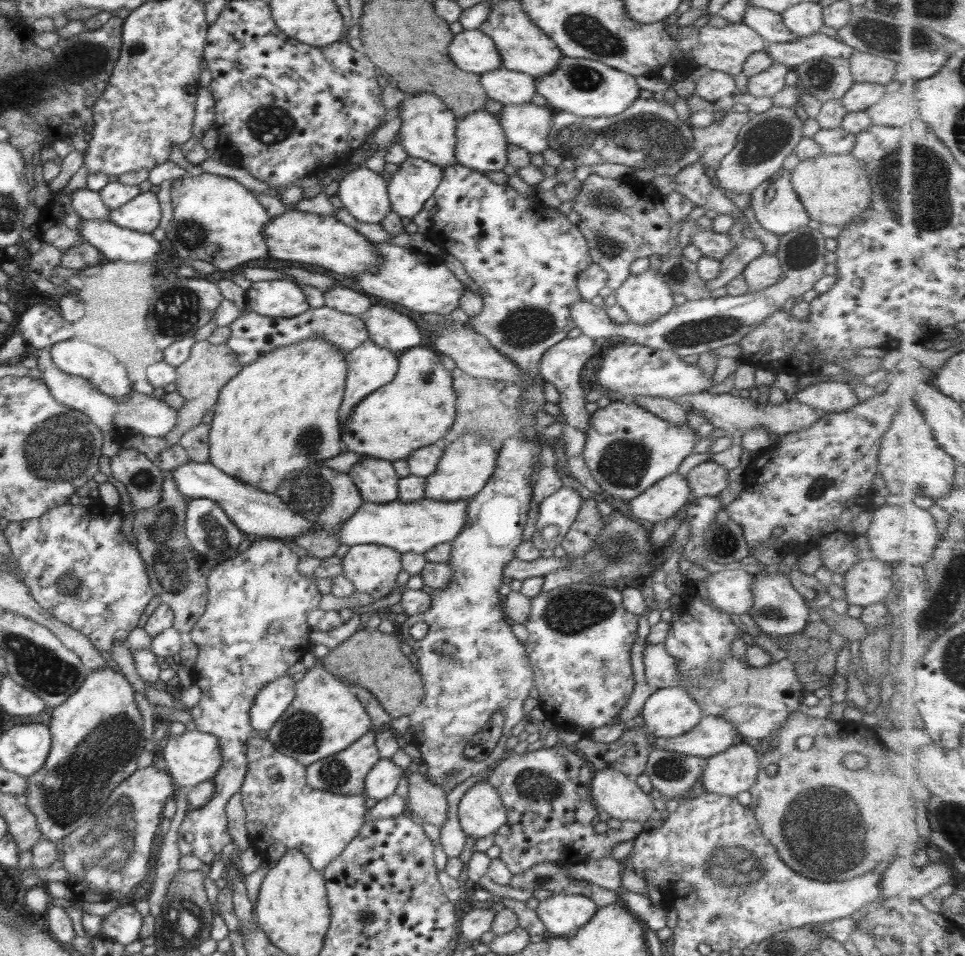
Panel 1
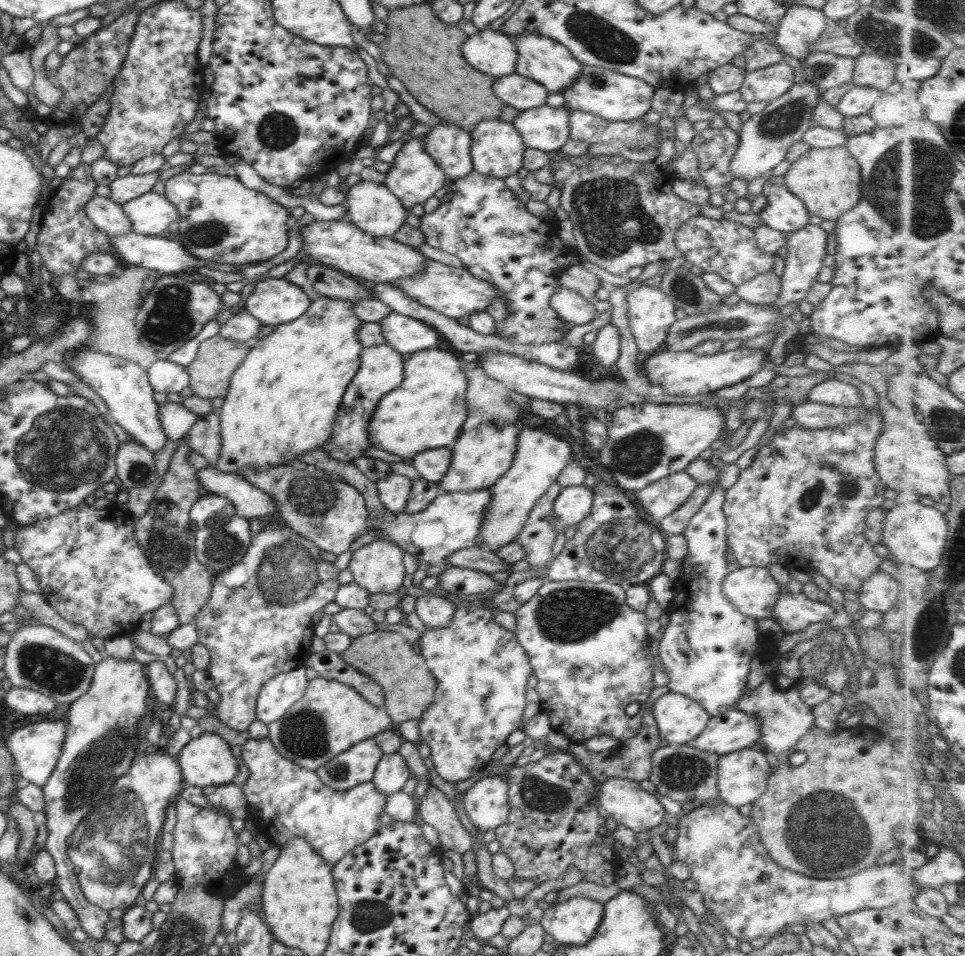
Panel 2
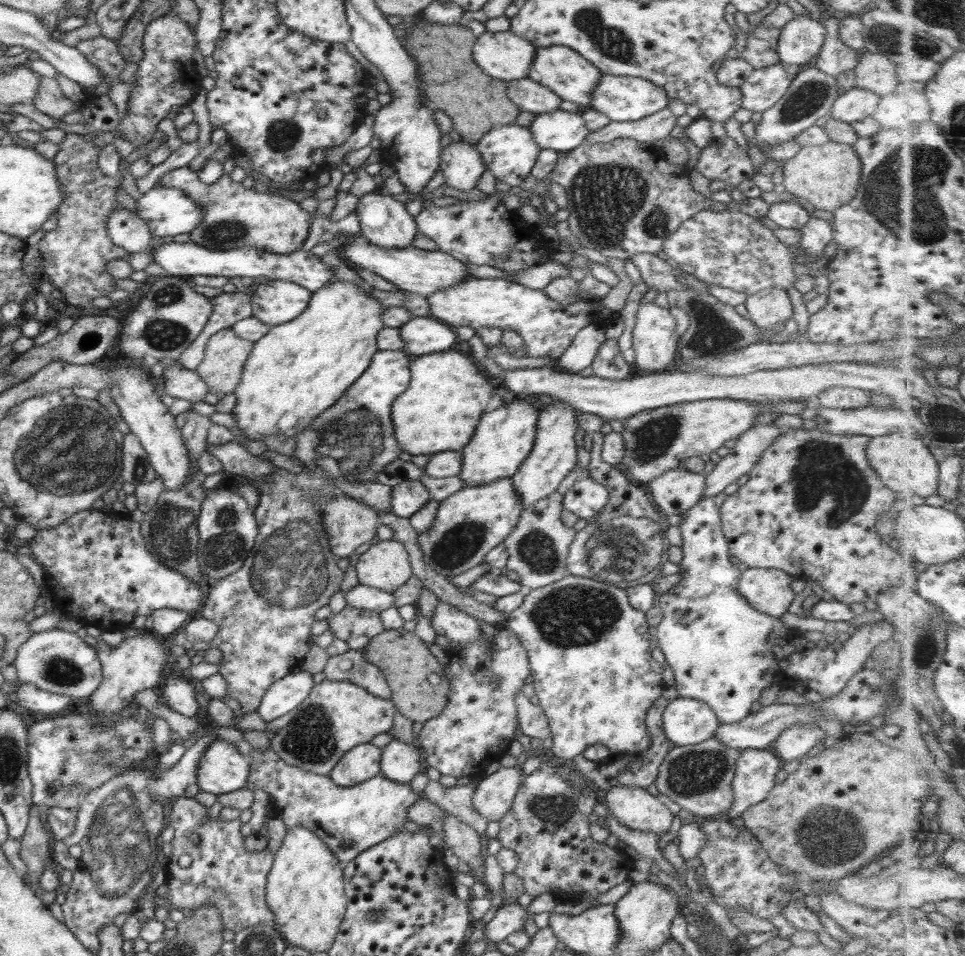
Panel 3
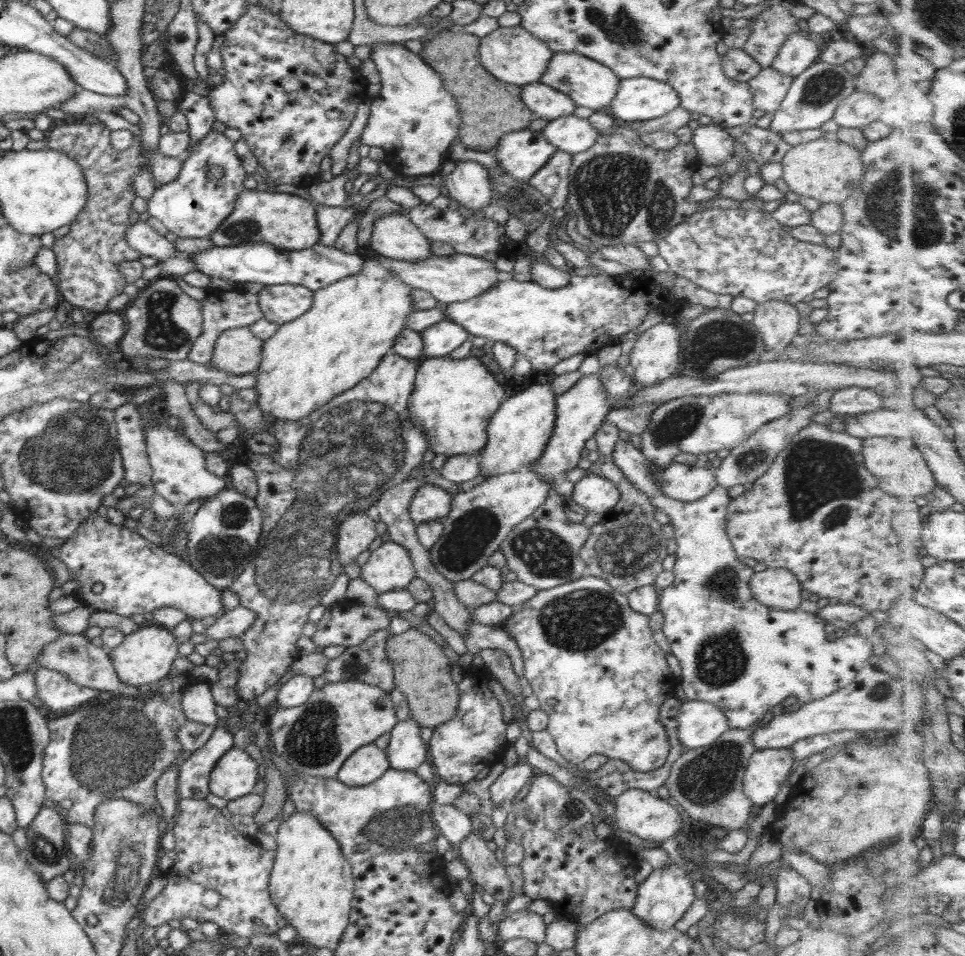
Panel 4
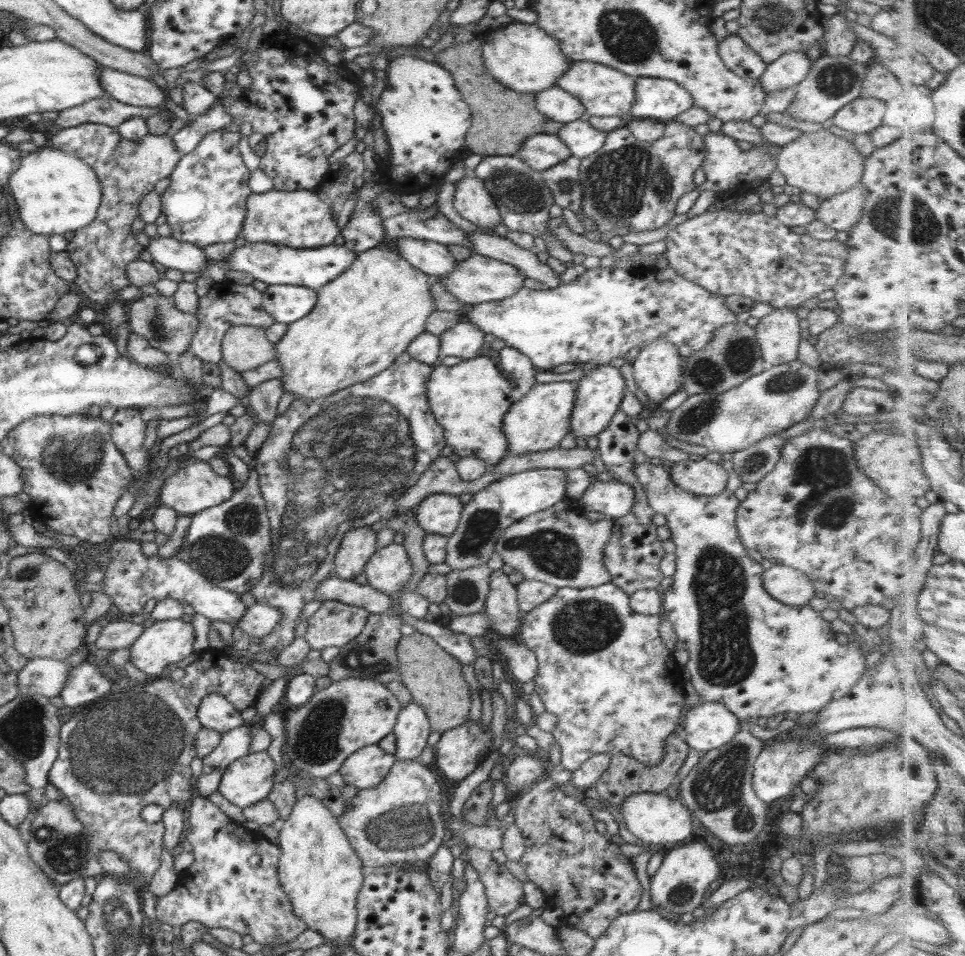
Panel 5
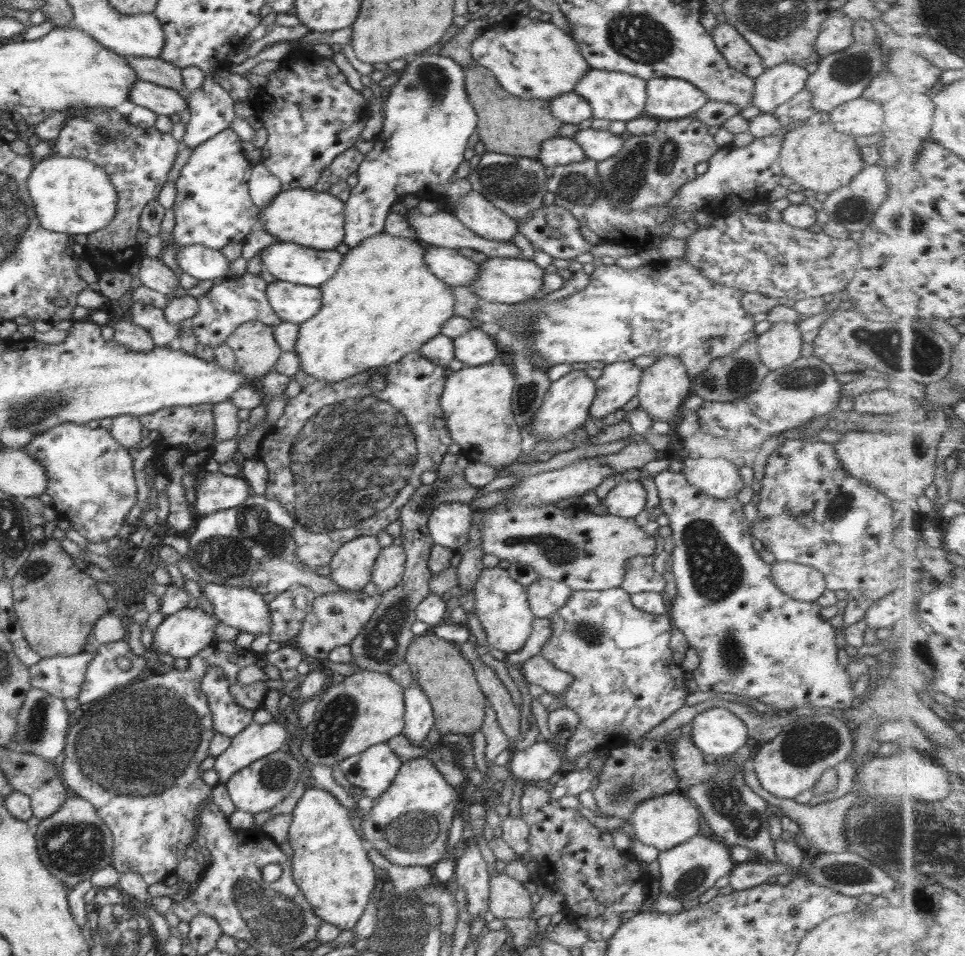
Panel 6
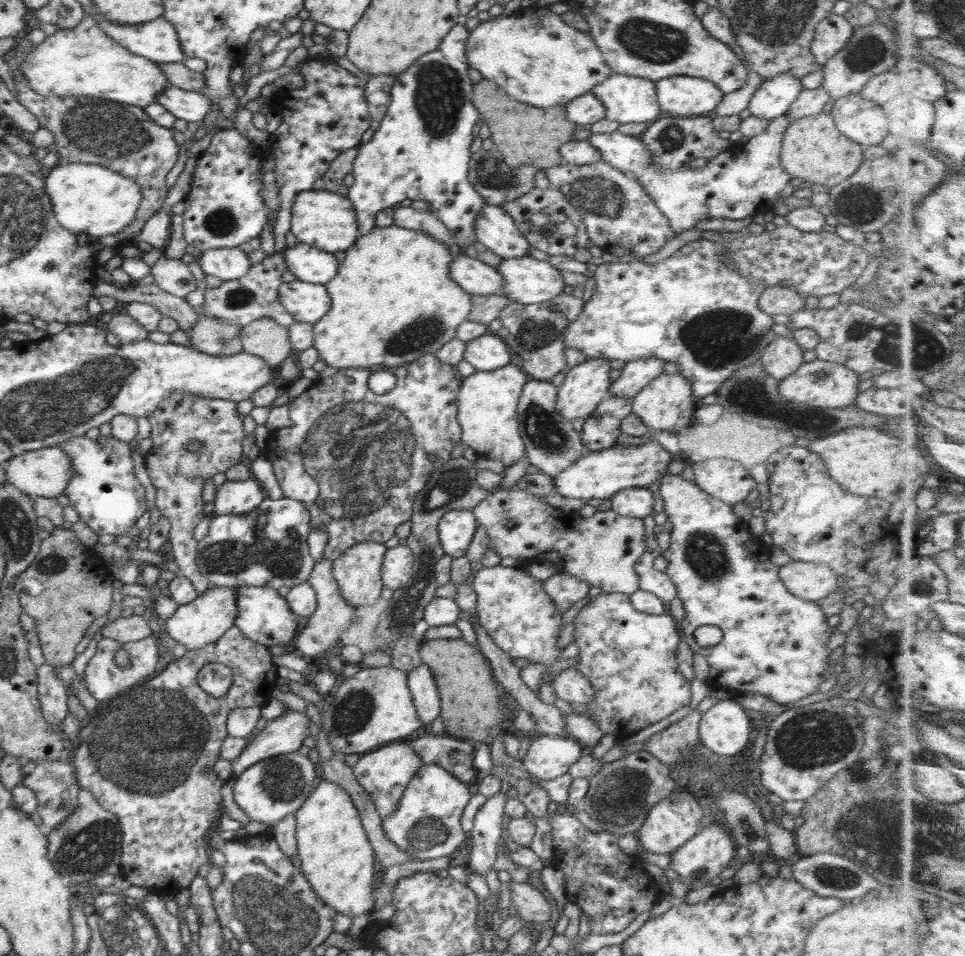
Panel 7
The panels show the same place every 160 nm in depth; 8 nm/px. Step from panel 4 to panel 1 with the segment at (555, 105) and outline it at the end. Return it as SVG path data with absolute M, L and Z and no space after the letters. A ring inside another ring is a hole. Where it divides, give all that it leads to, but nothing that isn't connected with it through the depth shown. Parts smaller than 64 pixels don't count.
M500 67L480 75L480 84L492 100L503 105L530 103L536 94L536 81L532 75Z

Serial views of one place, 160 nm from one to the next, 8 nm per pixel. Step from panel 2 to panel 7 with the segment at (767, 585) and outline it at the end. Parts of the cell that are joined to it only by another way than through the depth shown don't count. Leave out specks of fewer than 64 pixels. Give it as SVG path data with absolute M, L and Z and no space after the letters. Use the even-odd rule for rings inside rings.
M790 561L779 566L780 580L798 598L816 602L832 594L838 587L837 574L824 564Z

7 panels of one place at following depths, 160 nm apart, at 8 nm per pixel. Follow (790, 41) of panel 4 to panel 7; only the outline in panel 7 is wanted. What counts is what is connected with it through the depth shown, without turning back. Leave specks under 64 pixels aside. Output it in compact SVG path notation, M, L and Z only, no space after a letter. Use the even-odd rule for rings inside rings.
M788 73L764 79L750 99L748 110L751 115L770 122L786 114L788 107L803 89L800 81Z

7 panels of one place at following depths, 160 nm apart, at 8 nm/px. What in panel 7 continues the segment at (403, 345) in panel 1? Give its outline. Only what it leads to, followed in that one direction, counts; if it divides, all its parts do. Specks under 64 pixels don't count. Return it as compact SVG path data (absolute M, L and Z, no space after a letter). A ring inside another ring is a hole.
M489 332L466 343L464 360L476 371L492 372L510 364L511 355L503 339Z

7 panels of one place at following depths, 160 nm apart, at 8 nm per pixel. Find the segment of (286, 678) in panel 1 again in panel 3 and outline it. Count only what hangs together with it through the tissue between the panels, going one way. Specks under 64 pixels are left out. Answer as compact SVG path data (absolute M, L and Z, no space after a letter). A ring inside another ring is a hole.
M303 670L298 673L290 672L284 678L273 682L258 707L260 718L270 722L294 710L308 698L314 685L312 674Z

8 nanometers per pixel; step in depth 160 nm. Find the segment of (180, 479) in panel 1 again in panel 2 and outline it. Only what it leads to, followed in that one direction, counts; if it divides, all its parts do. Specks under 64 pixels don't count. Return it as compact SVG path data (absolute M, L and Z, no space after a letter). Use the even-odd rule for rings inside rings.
M212 467L198 471L198 478L204 493L227 498L247 521L250 518L275 518L277 515L273 498L238 473L224 474Z

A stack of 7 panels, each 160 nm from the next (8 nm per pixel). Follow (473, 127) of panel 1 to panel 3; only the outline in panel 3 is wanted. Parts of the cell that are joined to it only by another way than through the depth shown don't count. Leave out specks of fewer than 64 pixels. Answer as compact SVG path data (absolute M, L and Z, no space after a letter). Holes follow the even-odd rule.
M515 123L508 124L508 126L490 128L483 138L475 144L475 147L480 153L485 167L494 174L496 180L512 187L520 186L521 182L526 180L526 177L531 174L538 153L542 150L536 144L530 128L519 126Z

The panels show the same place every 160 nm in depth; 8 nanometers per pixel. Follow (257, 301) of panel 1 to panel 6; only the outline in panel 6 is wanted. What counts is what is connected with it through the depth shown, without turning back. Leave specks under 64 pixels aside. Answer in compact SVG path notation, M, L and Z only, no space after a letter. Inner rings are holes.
M284 280L267 284L267 299L283 322L303 324L322 306L319 287L292 284Z

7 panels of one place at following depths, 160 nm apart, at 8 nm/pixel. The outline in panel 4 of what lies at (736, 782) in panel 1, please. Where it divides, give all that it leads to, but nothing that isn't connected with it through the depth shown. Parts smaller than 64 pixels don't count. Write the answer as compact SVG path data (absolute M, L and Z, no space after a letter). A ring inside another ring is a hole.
M790 747L780 749L756 749L746 767L742 779L744 794L756 806L764 806L780 792L780 786L797 766Z

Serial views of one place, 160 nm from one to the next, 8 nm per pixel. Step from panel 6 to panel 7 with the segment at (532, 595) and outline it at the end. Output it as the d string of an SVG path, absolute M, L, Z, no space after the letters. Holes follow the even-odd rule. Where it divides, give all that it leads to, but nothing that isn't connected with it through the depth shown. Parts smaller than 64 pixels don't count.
M560 574L550 576L543 582L544 590L553 600L558 611L567 612L578 602L594 593L594 588L585 580L580 580L571 574Z

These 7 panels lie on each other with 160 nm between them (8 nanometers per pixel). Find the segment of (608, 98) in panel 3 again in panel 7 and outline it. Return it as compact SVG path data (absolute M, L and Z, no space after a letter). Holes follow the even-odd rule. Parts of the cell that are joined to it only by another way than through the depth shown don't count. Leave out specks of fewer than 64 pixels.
M684 75L655 81L655 89L662 114L684 117L710 116L724 96L712 82Z

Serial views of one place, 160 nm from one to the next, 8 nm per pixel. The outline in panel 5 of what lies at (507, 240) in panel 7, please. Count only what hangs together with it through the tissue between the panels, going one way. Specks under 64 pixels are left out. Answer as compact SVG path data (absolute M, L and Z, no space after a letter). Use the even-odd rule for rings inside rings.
M466 174L457 182L453 205L454 210L472 224L502 230L498 207L473 174Z

